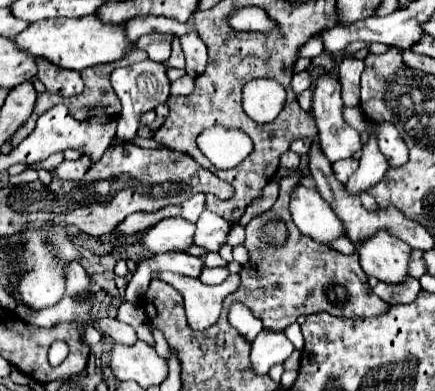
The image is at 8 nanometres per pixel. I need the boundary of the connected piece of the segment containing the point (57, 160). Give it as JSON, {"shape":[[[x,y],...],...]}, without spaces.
{"shape":[[[62,152],[55,153],[42,162],[29,165],[28,169],[37,170],[38,168],[42,168],[45,170],[50,170],[51,168],[57,167],[64,159],[64,154]]]}

